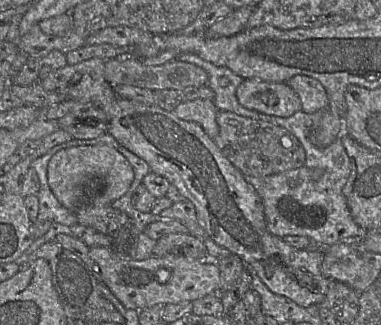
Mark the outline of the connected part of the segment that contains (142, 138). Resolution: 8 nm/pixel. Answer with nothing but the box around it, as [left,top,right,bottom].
[37,58,331,307]

